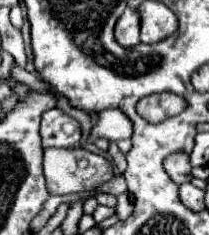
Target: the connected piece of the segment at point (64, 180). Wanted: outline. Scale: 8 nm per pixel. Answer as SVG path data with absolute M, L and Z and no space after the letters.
M79 146L75 148L45 148L43 150L43 172L47 178L47 190L49 194L73 194L81 190L93 190L99 184L113 178L111 162L105 160L99 154L93 154L89 150L83 150Z

